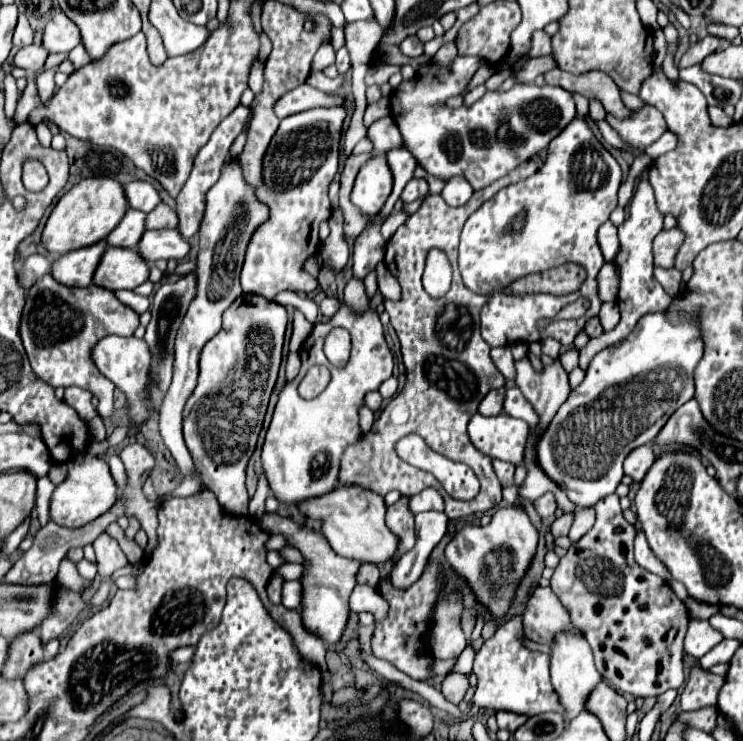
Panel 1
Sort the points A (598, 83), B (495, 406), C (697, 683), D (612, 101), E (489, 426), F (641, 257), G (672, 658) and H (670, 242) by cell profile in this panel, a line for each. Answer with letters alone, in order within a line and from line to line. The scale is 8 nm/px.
A D
B
C
E
F
G
H

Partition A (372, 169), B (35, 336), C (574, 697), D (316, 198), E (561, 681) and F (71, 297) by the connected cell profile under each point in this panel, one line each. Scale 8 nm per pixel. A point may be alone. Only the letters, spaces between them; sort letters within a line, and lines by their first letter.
A
B F
C E
D

